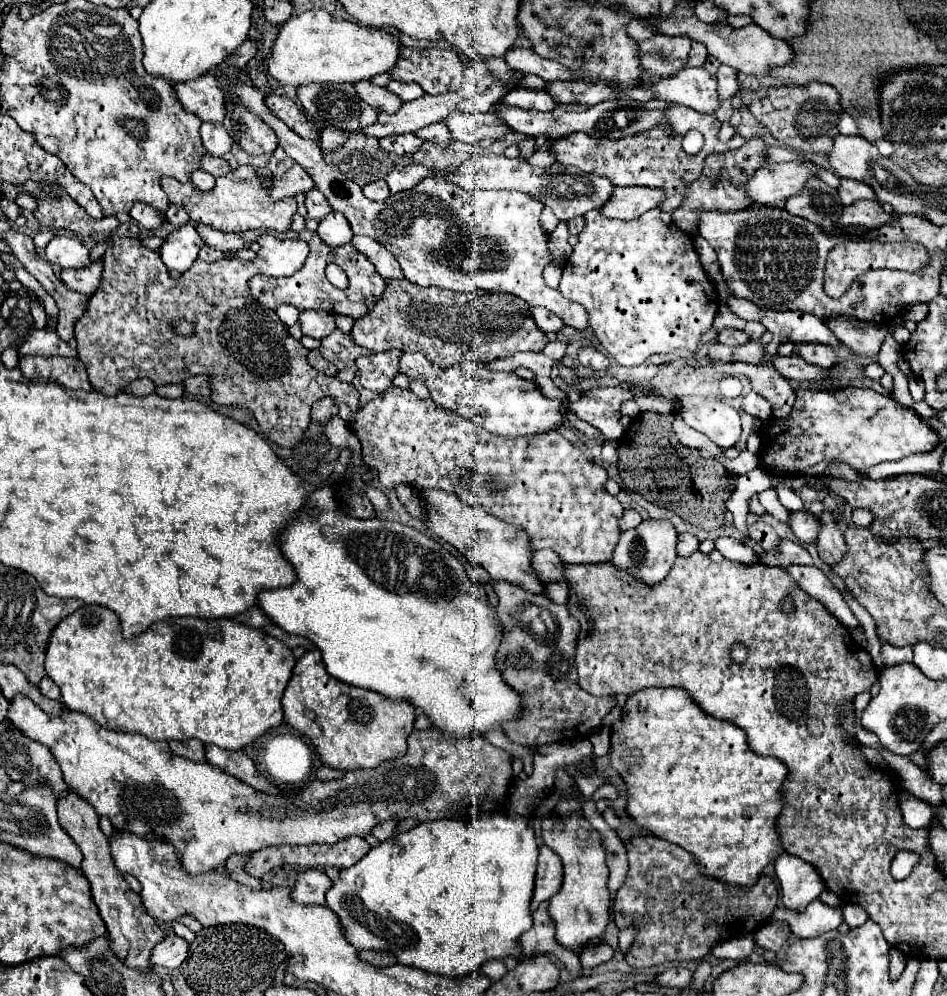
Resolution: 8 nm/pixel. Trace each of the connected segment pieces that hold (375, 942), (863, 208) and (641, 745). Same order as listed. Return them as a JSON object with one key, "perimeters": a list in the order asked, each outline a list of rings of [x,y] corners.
{"perimeters":[[[[496,814],[490,818],[480,818],[480,820],[434,820],[434,822],[424,822],[414,826],[412,830],[398,832],[396,836],[380,842],[376,848],[372,848],[364,858],[360,858],[354,866],[342,868],[340,878],[332,882],[332,888],[326,892],[326,906],[334,910],[342,924],[342,932],[346,940],[356,948],[356,950],[376,950],[384,952],[390,950],[390,954],[396,956],[400,964],[420,968],[424,972],[440,974],[440,976],[466,976],[472,975],[480,970],[484,962],[494,960],[494,958],[506,958],[514,956],[520,958],[522,950],[518,948],[518,938],[530,930],[532,926],[532,914],[530,914],[530,900],[532,900],[532,888],[534,888],[534,874],[536,874],[536,864],[538,864],[538,844],[536,844],[536,834],[530,824],[532,820],[524,816],[504,816]]],[[[862,200],[862,202],[852,202],[850,206],[842,208],[842,214],[838,218],[838,228],[864,226],[868,230],[874,230],[890,220],[894,220],[894,216],[886,214],[878,200]]],[[[646,688],[628,696],[622,720],[612,724],[610,764],[626,784],[628,816],[656,838],[690,852],[702,874],[726,884],[750,886],[764,866],[784,852],[774,820],[782,810],[780,786],[788,772],[786,766],[776,758],[754,754],[738,726],[710,718],[688,698],[686,690]]]]}

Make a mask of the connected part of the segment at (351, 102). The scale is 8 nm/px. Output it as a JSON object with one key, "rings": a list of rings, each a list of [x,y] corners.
{"rings":[[[306,84],[306,86],[298,86],[298,100],[300,100],[302,110],[306,112],[306,116],[310,120],[322,122],[324,126],[330,126],[330,128],[356,132],[356,130],[362,130],[366,126],[372,126],[378,118],[378,110],[374,110],[372,106],[362,102],[362,98],[358,98],[352,84],[330,84],[330,86]]]}

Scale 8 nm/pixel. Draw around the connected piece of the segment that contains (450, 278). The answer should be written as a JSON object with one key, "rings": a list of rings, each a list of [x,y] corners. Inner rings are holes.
{"rings":[[[232,78],[226,82],[224,94],[228,98],[236,94],[236,102],[256,112],[276,132],[280,146],[310,174],[314,186],[324,194],[328,204],[348,218],[354,234],[378,240],[398,258],[410,282],[466,294],[476,288],[508,292],[522,298],[528,306],[548,308],[560,316],[566,326],[578,332],[588,328],[586,310],[544,284],[542,270],[552,262],[552,256],[548,252],[548,232],[540,224],[540,212],[544,210],[540,200],[516,190],[468,192],[438,178],[424,178],[414,190],[400,192],[398,196],[390,194],[382,202],[372,202],[362,194],[356,182],[350,182],[340,170],[324,162],[320,146],[314,140],[300,138],[272,116],[270,110],[266,110],[264,96],[256,88],[242,86]]]}

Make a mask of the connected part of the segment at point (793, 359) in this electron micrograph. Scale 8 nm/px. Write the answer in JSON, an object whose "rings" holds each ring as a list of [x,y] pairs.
{"rings":[[[774,356],[770,362],[784,378],[788,380],[798,380],[798,382],[818,382],[826,376],[828,370],[822,370],[818,366],[806,364],[802,358],[798,356]]]}

